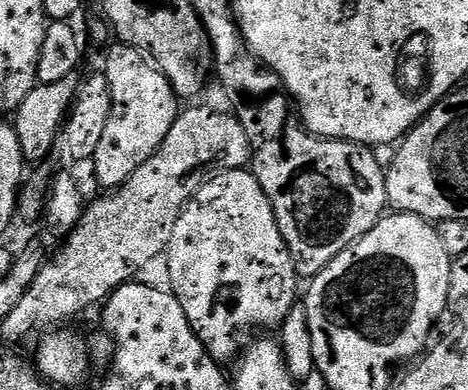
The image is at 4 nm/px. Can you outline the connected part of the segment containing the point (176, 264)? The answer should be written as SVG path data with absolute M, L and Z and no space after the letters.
M229 170L223 174L217 174L215 178L210 178L199 188L196 196L180 212L180 220L176 220L176 228L172 228L172 240L168 244L164 255L166 270L170 273L169 289L180 300L180 308L184 308L184 316L188 316L188 324L192 324L192 332L204 344L206 351L214 357L214 361L219 364L233 363L241 355L244 347L247 345L249 336L253 330L262 330L258 332L274 332L281 327L282 322L292 312L292 308L300 298L300 279L298 277L298 268L294 264L294 258L290 255L288 244L284 244L284 236L280 236L280 228L276 224L276 216L272 212L272 204L268 196L264 196L264 188L256 180L256 176L249 170Z

